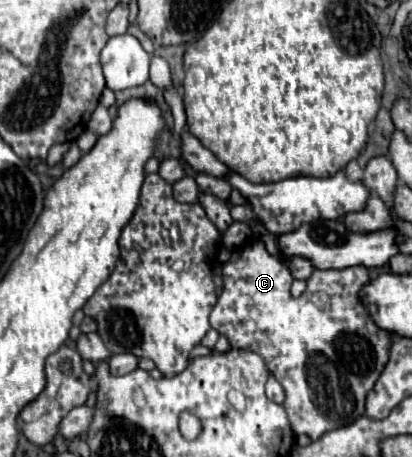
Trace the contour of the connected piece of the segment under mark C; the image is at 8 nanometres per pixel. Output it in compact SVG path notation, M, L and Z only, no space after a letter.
M250 239L238 247L222 267L224 291L210 313L210 325L220 335L226 335L236 349L250 349L264 357L266 367L274 373L276 381L286 391L286 413L296 435L308 435L312 441L320 439L326 431L354 423L364 415L368 391L382 375L392 345L392 333L380 329L370 317L360 291L370 283L366 267L314 271L308 279L308 289L298 299L290 297L292 275L286 263L272 257L260 239Z

